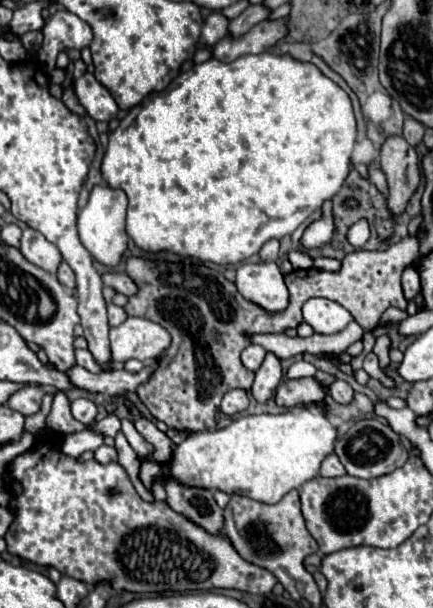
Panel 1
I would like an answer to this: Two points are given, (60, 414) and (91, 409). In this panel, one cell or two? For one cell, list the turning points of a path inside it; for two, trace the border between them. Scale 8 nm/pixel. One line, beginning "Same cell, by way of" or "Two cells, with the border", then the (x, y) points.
Two cells, with the border (70, 403), (70, 409), (73, 418), (87, 425)

